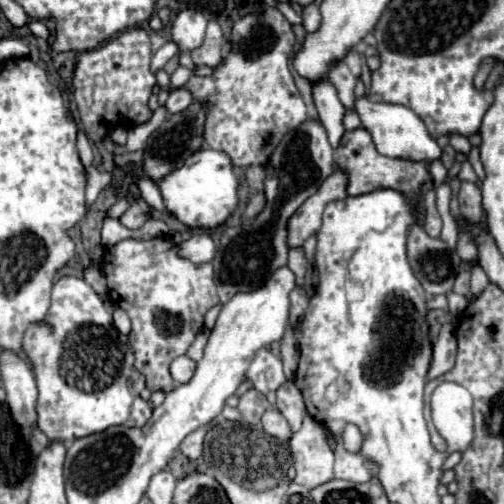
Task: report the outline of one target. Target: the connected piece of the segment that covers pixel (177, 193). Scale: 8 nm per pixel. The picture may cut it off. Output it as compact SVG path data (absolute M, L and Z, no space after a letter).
M203 148L189 156L183 168L159 180L159 190L165 208L187 228L215 228L223 224L237 208L237 176L233 174L231 158L225 152Z

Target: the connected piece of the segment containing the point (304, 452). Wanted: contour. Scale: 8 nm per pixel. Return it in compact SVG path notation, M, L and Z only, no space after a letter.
M311 416L303 420L301 430L297 430L289 440L289 450L297 468L297 484L317 488L319 484L333 480L333 450L329 448L321 426Z

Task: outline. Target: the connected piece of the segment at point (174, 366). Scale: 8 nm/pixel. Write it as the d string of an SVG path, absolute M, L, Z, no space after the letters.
M179 356L171 362L171 376L177 384L185 384L187 380L191 380L193 372L195 372L195 362L187 356Z

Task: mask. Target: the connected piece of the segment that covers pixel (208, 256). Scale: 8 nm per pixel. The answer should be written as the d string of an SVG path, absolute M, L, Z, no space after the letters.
M195 232L189 240L179 246L179 254L195 264L211 262L215 254L215 242L207 232Z

